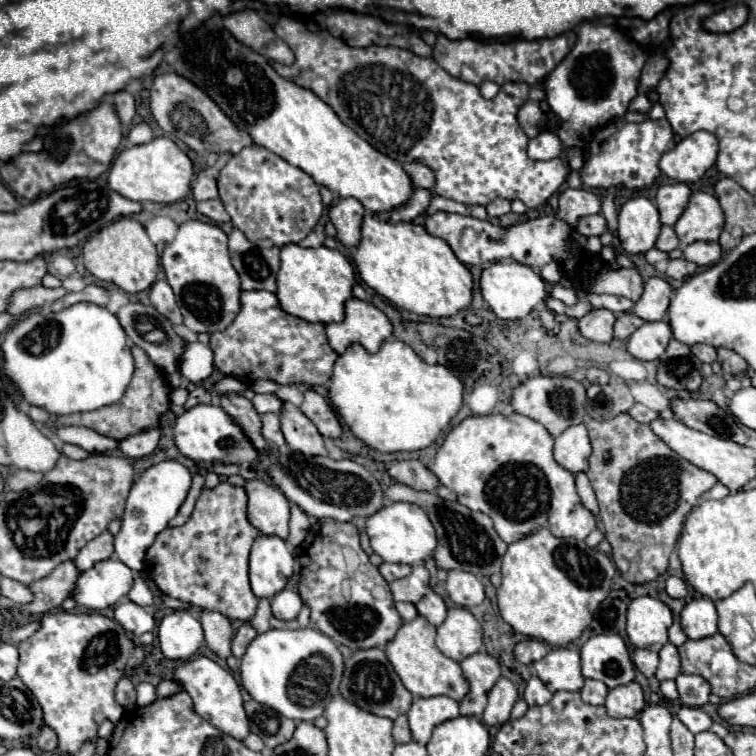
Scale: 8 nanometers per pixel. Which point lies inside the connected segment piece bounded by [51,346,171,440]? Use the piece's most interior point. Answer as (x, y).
(147, 397)

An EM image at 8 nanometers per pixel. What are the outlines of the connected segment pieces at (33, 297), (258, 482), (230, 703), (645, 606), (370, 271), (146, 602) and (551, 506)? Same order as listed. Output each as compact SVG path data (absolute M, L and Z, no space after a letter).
M33 286L33 288L21 288L15 290L9 298L7 312L13 316L23 316L25 310L35 310L45 306L47 302L55 302L65 296L65 288L45 288L45 286Z
M261 478L245 480L243 488L247 492L247 520L261 534L285 540L289 534L289 500L285 500L283 492Z
M193 656L189 660L181 660L181 664L177 664L177 668L173 670L173 680L181 684L181 688L191 696L195 712L209 724L237 740L243 740L249 734L249 720L243 710L239 684L231 676L231 672L221 668L217 662L207 656Z
M641 596L627 606L627 636L633 648L659 652L667 642L667 630L671 624L673 614L661 600Z
M365 214L361 240L355 250L355 266L361 280L395 306L423 316L455 316L473 300L471 272L453 256L445 240L427 232L415 222L381 222L375 214Z
M137 576L137 578L135 578L133 588L129 590L127 598L129 598L131 602L139 604L139 606L151 606L151 604L153 604L153 594L151 594L151 590L147 588L143 576Z
M493 414L493 416L469 416L459 426L451 428L445 442L437 450L435 460L429 470L439 478L439 482L457 492L459 504L471 510L487 514L497 534L503 542L511 544L539 528L549 528L557 538L577 538L585 540L591 530L597 528L593 514L581 504L575 490L575 476L561 468L553 460L553 438L541 424L521 414Z

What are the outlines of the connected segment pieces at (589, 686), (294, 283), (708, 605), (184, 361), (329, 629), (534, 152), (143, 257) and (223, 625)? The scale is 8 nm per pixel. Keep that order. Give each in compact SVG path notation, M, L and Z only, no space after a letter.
M585 680L585 686L581 688L581 698L587 704L603 704L607 690L609 688L601 680Z
M287 244L281 248L281 268L277 272L277 300L279 306L307 322L341 322L345 318L345 300L349 300L351 286L355 282L353 266L339 252L327 246L303 248L299 244Z
M707 598L691 600L681 612L681 628L691 640L717 634L717 610Z
M187 342L183 354L179 356L181 378L197 384L213 372L213 352L201 342Z
M323 520L313 544L299 556L299 596L311 612L311 622L335 642L349 646L353 650L365 648L383 648L401 628L403 620L395 610L395 602L389 590L387 580L381 572L369 562L369 556L359 544L359 528L353 522L335 522Z
M547 130L547 132L541 132L539 136L535 136L533 140L529 140L527 156L531 160L553 160L561 154L561 150L563 150L563 144L557 138L557 134Z
M123 216L111 222L109 226L101 228L95 236L87 238L87 242L83 244L82 258L85 268L95 278L115 284L129 294L147 290L155 282L157 270L159 270L159 256L157 256L155 244L149 240L143 224L131 216Z
M203 610L201 614L201 626L205 630L205 642L207 646L219 656L227 658L231 656L231 638L233 638L233 626L229 618L221 612Z

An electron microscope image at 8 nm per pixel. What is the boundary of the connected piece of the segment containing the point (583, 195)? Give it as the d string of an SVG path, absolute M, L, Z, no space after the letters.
M567 188L559 196L559 210L557 216L563 218L569 226L575 226L581 216L597 214L601 212L601 200L585 190L585 188Z

